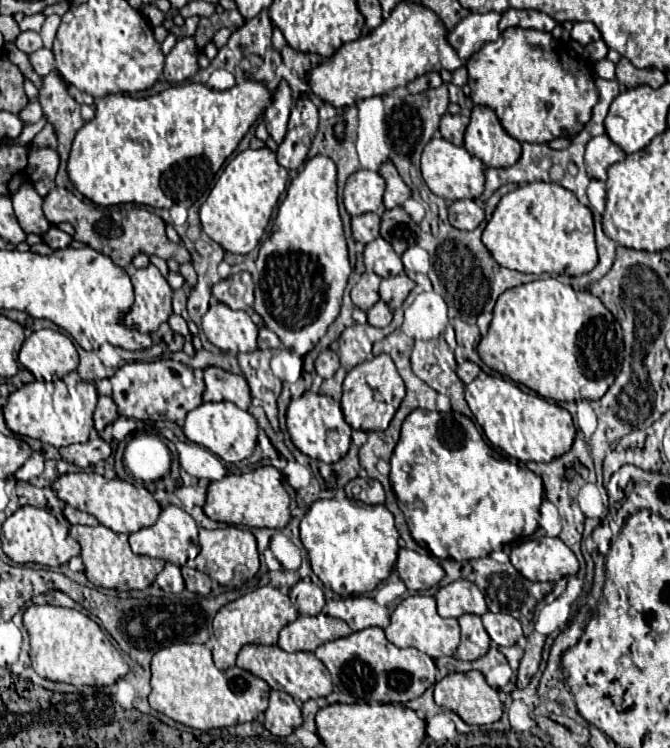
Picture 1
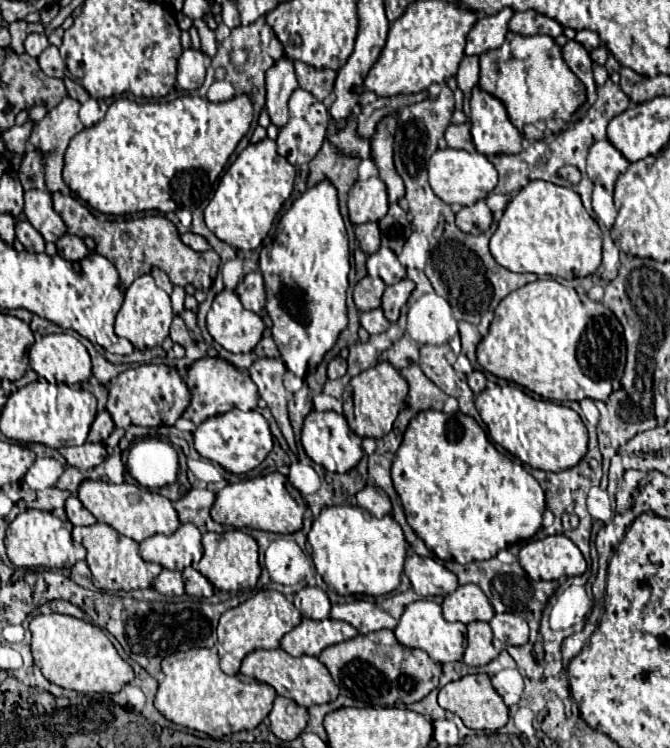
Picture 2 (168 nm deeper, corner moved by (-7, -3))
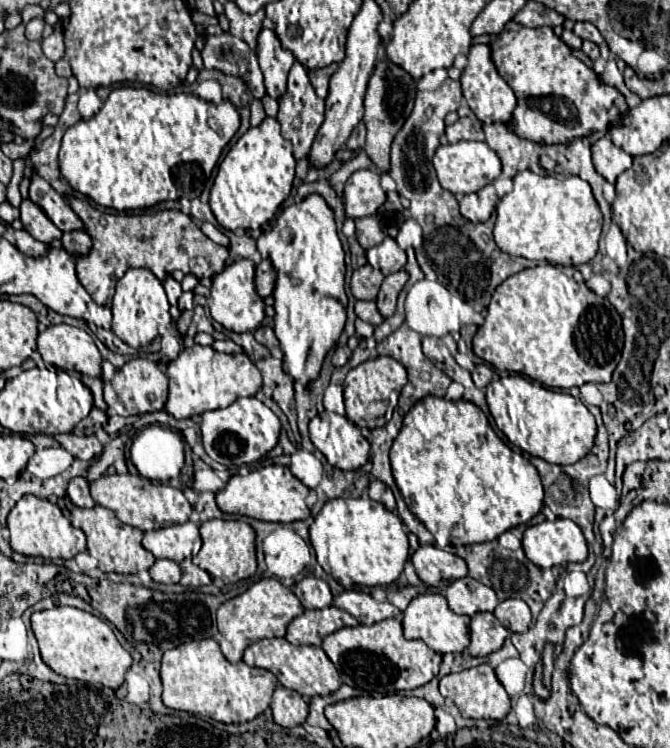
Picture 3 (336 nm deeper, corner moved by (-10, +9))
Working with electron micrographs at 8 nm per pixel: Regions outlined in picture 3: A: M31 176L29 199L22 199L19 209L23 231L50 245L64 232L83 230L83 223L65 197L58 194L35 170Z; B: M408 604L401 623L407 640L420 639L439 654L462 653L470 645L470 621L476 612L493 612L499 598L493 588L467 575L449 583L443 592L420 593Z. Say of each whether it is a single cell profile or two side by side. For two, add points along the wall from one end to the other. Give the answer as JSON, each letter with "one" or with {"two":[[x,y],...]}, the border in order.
{"A":{"two":[[29,198],[45,215],[62,233]]},"B":{"two":[[443,591],[447,605],[455,613],[466,614],[470,617]]}}

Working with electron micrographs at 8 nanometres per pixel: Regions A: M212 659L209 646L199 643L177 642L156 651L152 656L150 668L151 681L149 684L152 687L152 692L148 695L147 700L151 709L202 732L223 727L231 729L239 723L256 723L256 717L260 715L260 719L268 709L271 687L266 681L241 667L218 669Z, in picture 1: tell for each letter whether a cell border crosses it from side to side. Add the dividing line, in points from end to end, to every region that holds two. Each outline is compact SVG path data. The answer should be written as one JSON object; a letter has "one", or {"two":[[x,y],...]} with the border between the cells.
{"A":"one"}

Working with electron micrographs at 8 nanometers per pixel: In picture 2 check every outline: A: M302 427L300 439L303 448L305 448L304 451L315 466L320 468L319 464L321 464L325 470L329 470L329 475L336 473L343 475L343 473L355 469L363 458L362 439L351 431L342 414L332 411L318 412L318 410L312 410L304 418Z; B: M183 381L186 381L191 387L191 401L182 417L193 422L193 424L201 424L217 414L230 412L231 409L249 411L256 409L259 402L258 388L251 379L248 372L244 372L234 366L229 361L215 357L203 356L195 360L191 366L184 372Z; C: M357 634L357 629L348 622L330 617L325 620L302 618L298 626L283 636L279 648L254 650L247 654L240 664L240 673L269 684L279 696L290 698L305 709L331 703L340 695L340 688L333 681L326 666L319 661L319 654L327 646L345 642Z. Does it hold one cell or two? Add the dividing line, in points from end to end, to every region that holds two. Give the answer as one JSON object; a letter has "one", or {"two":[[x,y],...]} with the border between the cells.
{"A":"one","B":"one","C":{"two":[[280,647],[293,656],[305,654],[317,657]]}}

